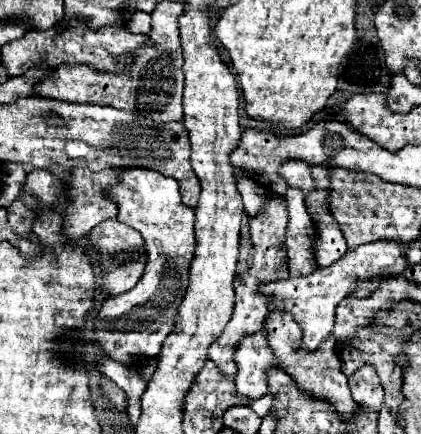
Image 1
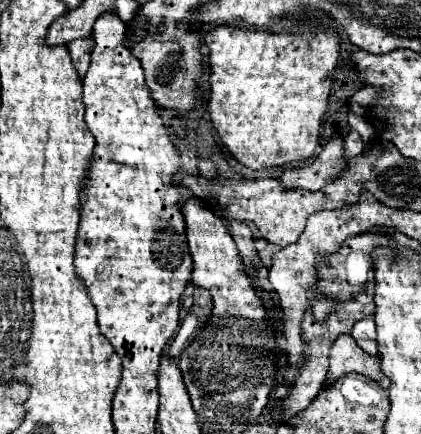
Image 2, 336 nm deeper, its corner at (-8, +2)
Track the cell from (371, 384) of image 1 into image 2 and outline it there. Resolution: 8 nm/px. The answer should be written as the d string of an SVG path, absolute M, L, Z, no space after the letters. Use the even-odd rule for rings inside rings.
M374 318L358 320L352 328L352 338L368 352L368 354L380 354L378 342L376 342L376 324Z

